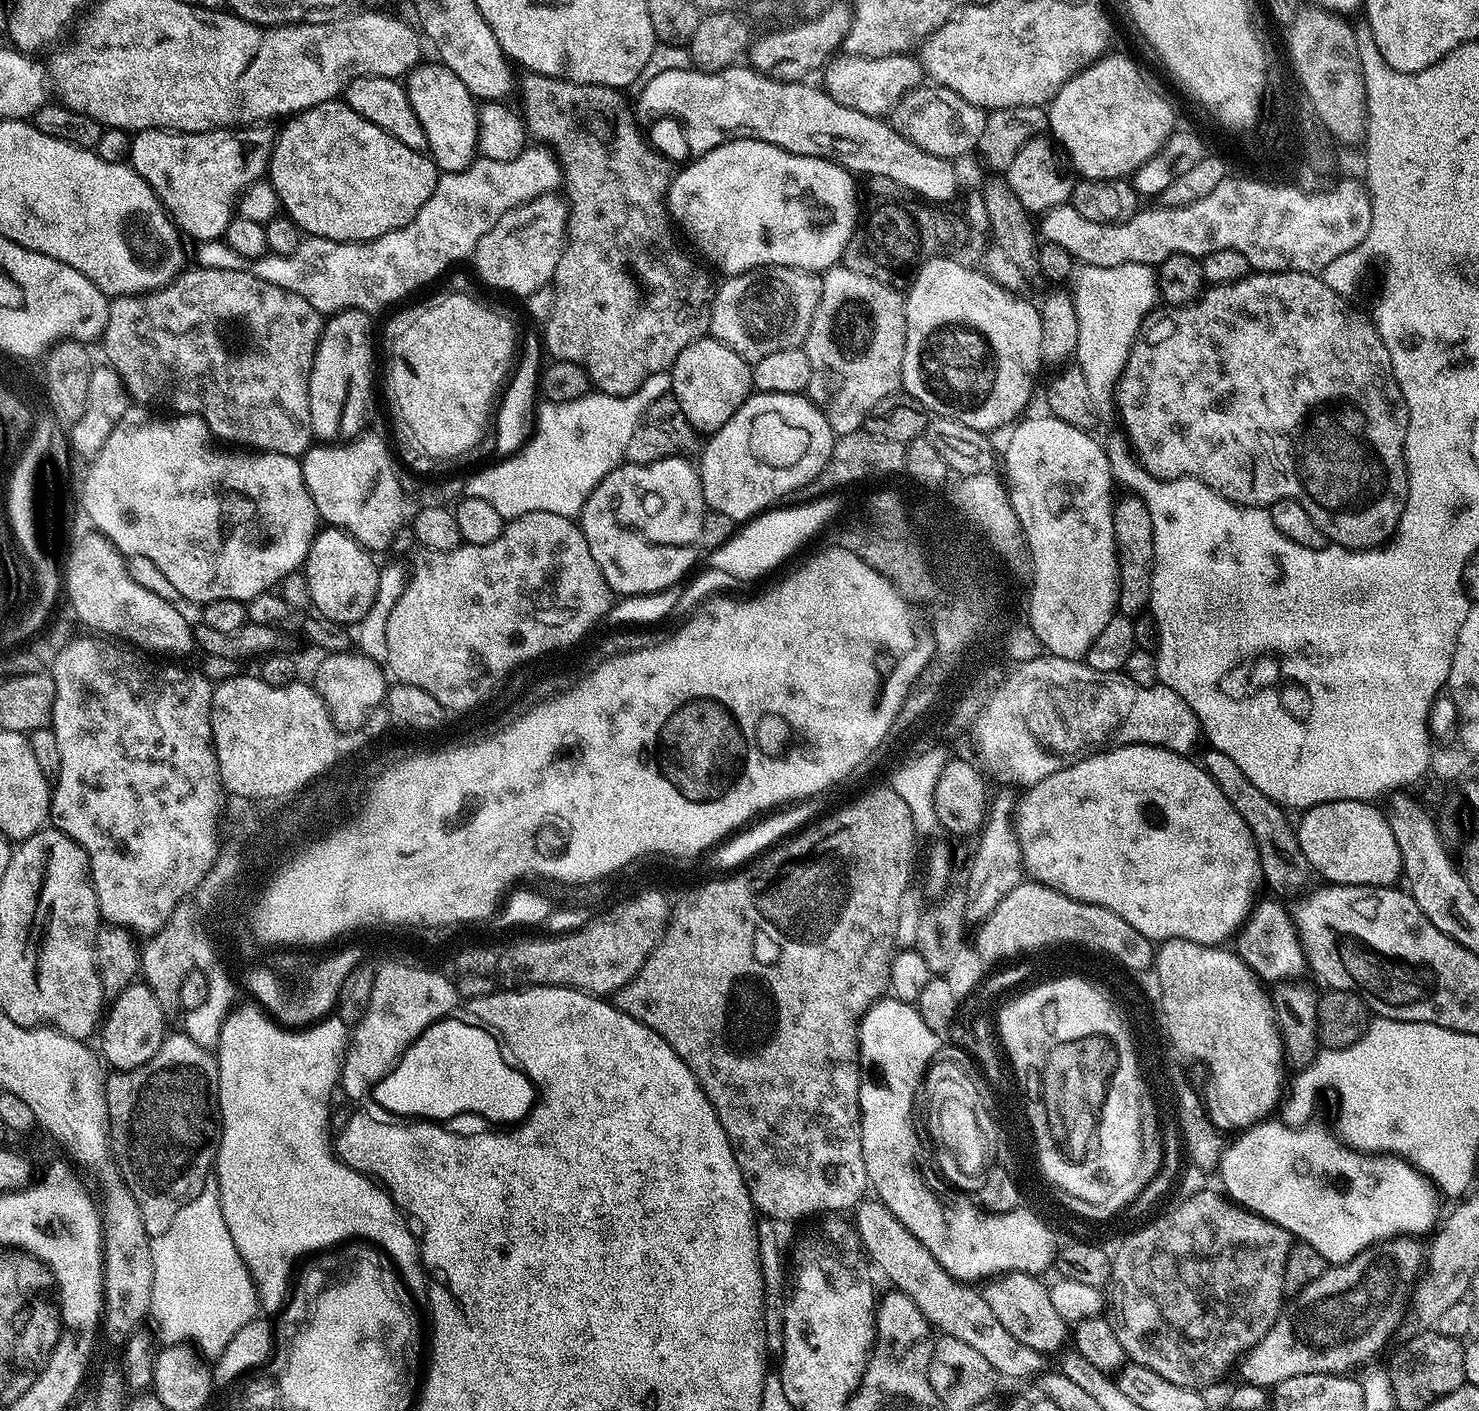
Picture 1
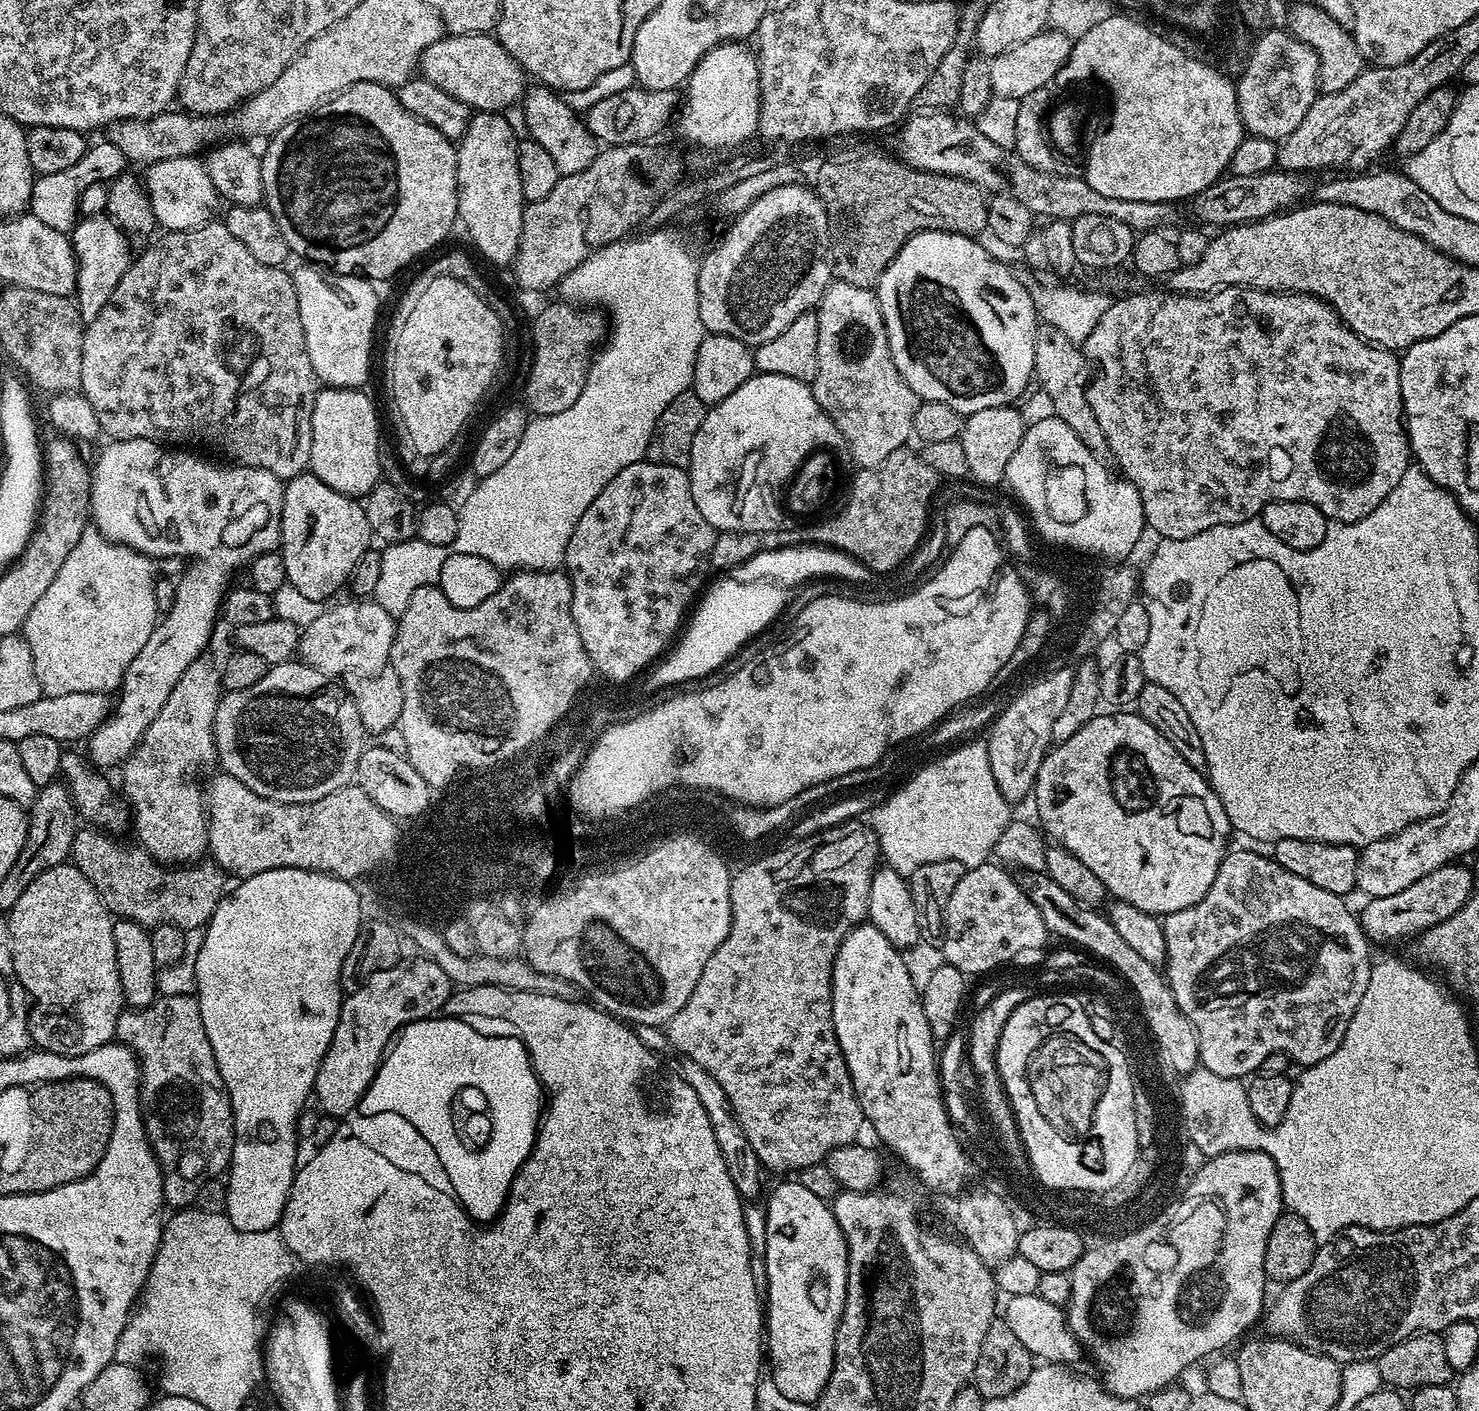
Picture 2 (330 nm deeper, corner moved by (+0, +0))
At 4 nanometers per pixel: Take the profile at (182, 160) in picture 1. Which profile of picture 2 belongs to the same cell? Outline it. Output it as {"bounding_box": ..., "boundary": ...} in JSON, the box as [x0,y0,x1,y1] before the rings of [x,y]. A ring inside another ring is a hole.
{"bounding_box":[70,216,134,322],"boundary":[[[85,216],[76,222],[70,233],[72,249],[76,255],[76,291],[74,299],[80,307],[80,317],[85,322],[98,318],[102,314],[102,306],[110,302],[110,294],[114,294],[114,286],[126,274],[132,264],[134,251],[128,245],[129,237],[125,229],[112,220],[111,216]]]}

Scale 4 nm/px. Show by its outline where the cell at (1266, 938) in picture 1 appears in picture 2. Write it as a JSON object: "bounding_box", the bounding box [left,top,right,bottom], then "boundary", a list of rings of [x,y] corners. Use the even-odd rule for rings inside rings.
{"bounding_box":[1163,848,1374,1078],"boundary":[[[1240,848],[1229,851],[1218,866],[1218,874],[1214,874],[1214,882],[1210,882],[1210,890],[1194,906],[1186,906],[1186,910],[1174,910],[1174,914],[1163,917],[1166,934],[1166,979],[1172,988],[1174,998],[1190,1018],[1200,1043],[1200,1064],[1214,1074],[1222,1074],[1222,1078],[1248,1078],[1262,1066],[1266,1054],[1286,1054],[1293,1065],[1307,1066],[1322,1062],[1322,1058],[1330,1058],[1338,1046],[1342,1046],[1342,1038],[1346,1034],[1346,1026],[1350,1026],[1350,1018],[1354,1018],[1354,1010],[1358,1010],[1358,1002],[1362,1002],[1362,994],[1366,994],[1366,982],[1370,982],[1370,970],[1374,957],[1368,953],[1370,941],[1360,928],[1357,913],[1348,909],[1349,901],[1338,894],[1330,894],[1330,890],[1321,890],[1314,882],[1306,882],[1306,878],[1298,878],[1298,874],[1290,874],[1271,855],[1263,856],[1260,852],[1247,852]]]}

